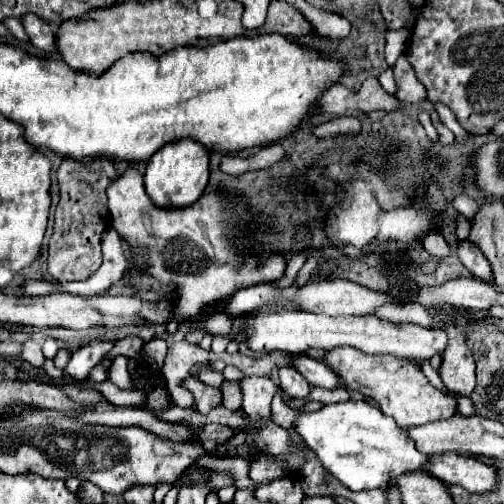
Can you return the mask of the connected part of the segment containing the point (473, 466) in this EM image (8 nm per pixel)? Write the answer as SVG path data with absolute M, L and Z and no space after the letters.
M457 452L437 454L433 456L433 472L435 478L445 482L447 486L461 486L467 492L485 494L495 492L499 488L497 468L473 458L463 456Z

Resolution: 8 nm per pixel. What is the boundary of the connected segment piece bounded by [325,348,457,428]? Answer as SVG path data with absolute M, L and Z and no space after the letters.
M333 348L325 354L325 364L339 374L343 384L379 402L381 412L391 416L397 426L411 428L437 420L447 420L457 414L457 394L441 392L425 378L421 364L409 358L391 354L365 354L357 348Z

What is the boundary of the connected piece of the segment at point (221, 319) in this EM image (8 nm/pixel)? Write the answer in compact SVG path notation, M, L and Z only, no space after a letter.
M223 310L211 312L209 316L201 320L205 320L205 328L209 328L211 334L229 334L231 332L231 320Z

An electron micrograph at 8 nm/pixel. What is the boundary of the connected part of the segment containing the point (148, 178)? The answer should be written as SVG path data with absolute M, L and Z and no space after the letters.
M177 140L175 144L165 144L157 154L151 156L145 170L145 190L147 196L159 208L187 208L199 200L209 180L209 152L193 140Z

